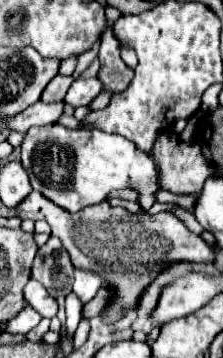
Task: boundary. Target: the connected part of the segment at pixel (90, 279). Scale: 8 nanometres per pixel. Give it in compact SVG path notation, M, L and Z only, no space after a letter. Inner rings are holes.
M76 270L72 292L82 300L82 304L90 302L90 300L96 296L98 290L100 290L100 276L98 276L98 274Z

